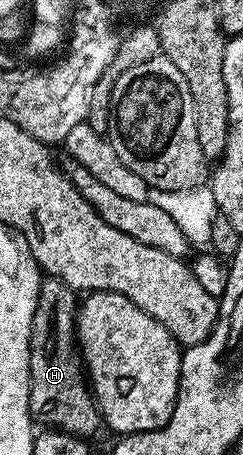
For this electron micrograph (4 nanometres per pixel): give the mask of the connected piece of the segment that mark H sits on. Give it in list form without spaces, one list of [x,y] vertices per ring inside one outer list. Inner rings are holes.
[[[42,279],[29,339],[29,416],[34,425],[90,438],[102,427],[77,346],[79,296],[61,280]]]

